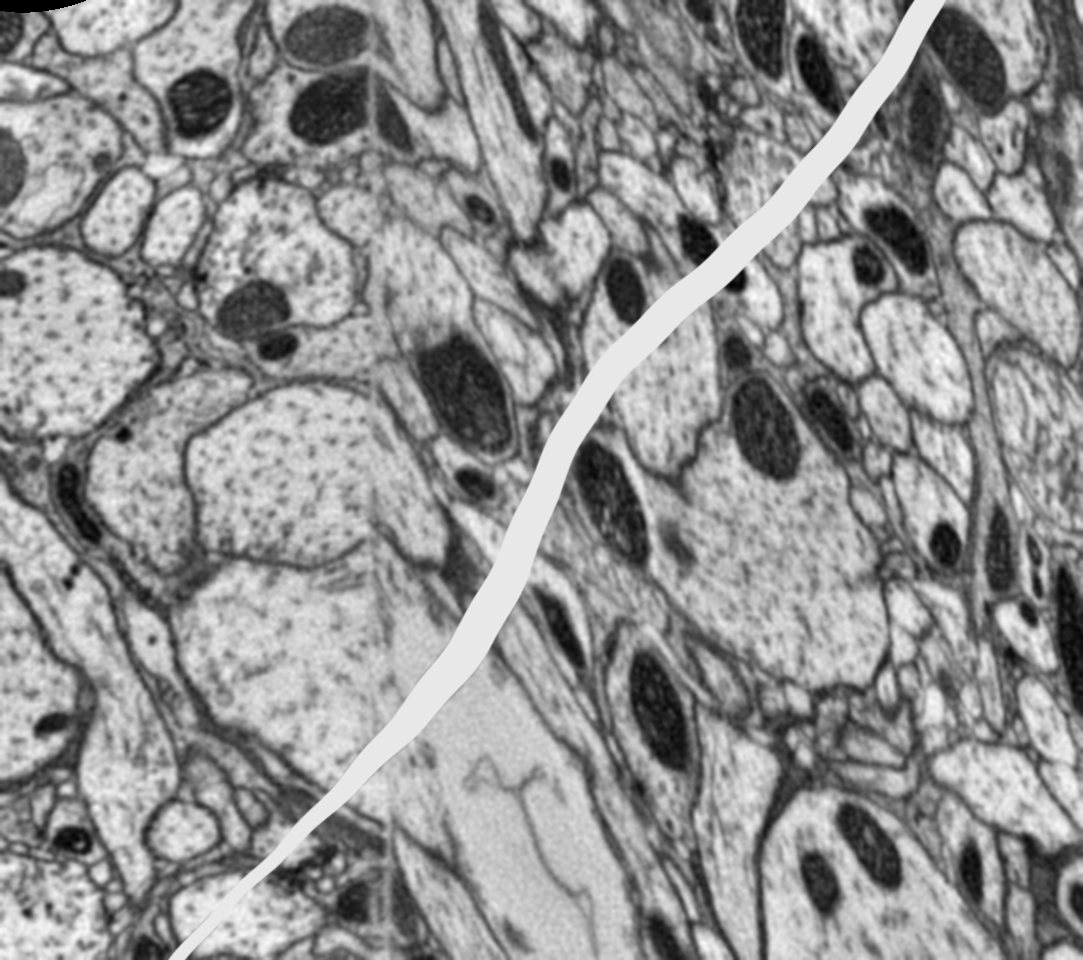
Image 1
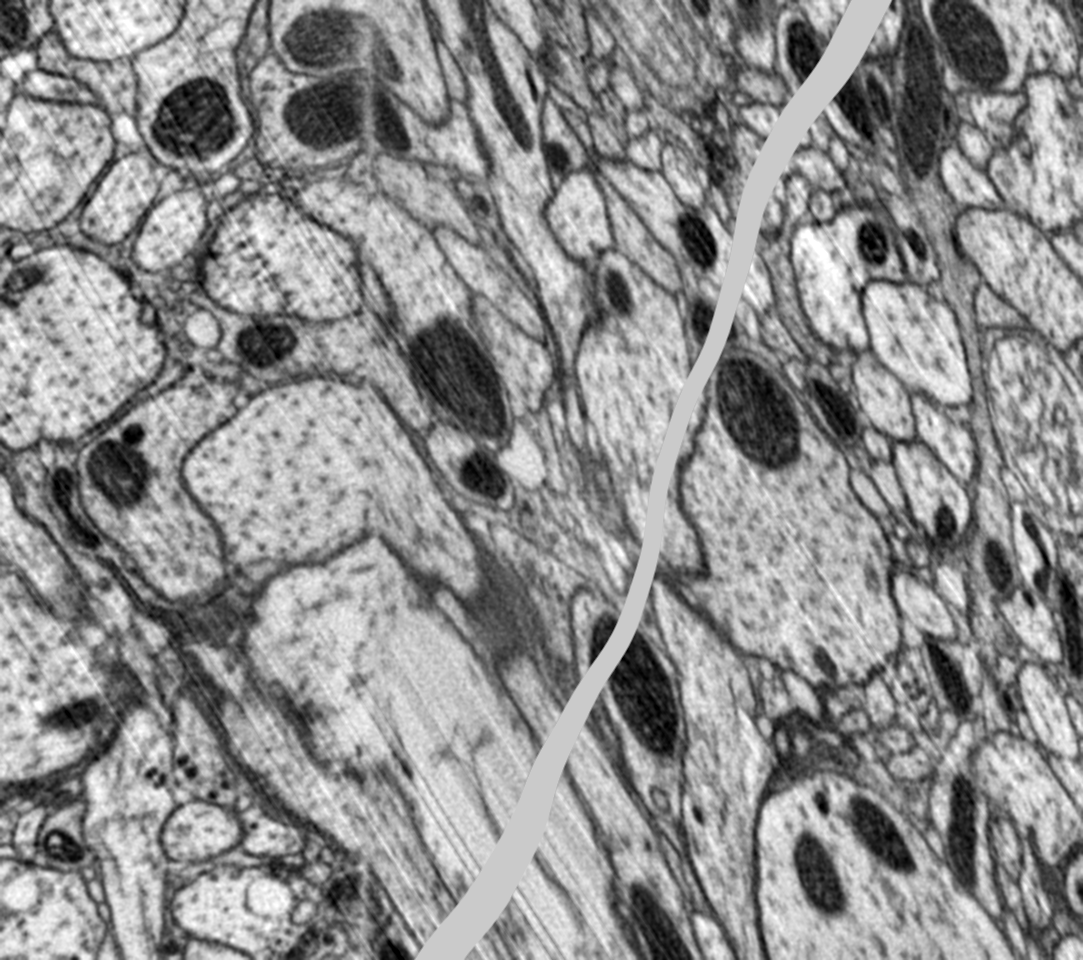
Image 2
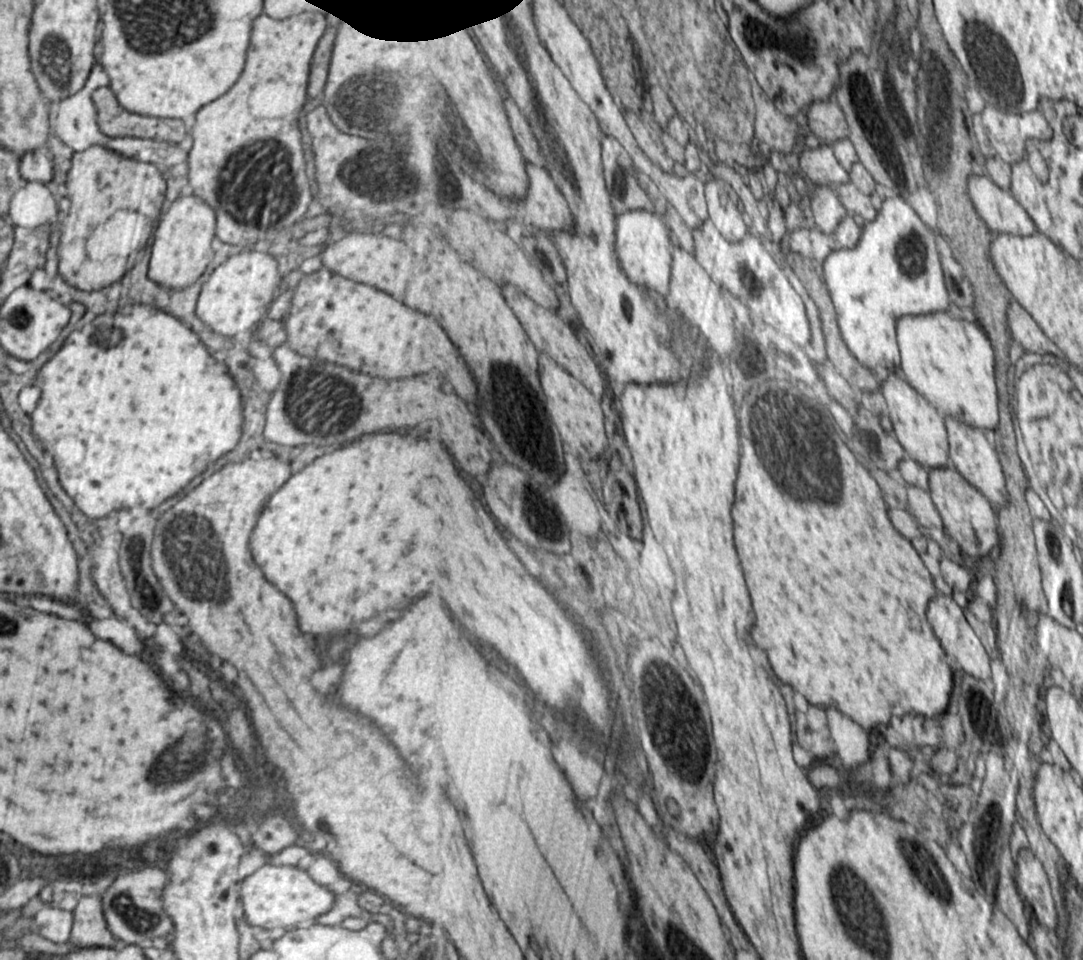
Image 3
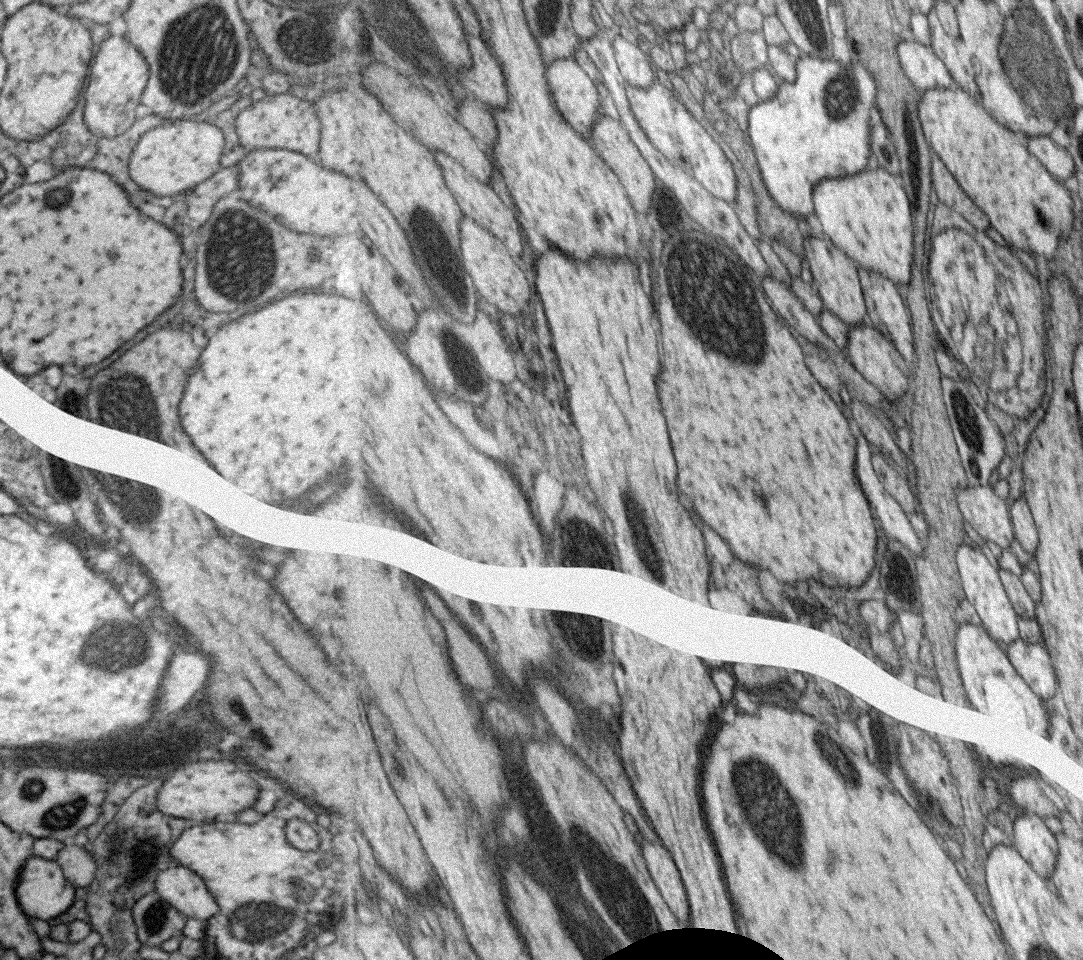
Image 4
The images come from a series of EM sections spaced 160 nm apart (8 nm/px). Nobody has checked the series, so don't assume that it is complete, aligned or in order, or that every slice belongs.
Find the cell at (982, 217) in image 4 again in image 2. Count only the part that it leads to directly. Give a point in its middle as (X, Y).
(992, 312)

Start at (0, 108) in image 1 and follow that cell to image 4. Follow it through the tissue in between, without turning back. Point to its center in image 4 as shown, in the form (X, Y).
(41, 50)

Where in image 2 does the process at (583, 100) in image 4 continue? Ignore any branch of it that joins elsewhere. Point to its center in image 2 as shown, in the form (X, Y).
(580, 216)

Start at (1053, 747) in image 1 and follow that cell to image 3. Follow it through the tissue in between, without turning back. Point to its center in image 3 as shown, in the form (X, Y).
(1074, 730)

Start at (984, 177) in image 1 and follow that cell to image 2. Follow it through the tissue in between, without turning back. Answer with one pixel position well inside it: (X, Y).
(970, 139)

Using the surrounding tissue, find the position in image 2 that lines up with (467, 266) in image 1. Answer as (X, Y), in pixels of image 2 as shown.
(463, 267)

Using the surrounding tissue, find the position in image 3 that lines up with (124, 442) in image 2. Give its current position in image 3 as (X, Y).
(195, 507)

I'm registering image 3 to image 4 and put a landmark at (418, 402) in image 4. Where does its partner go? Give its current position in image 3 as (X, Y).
(494, 538)

